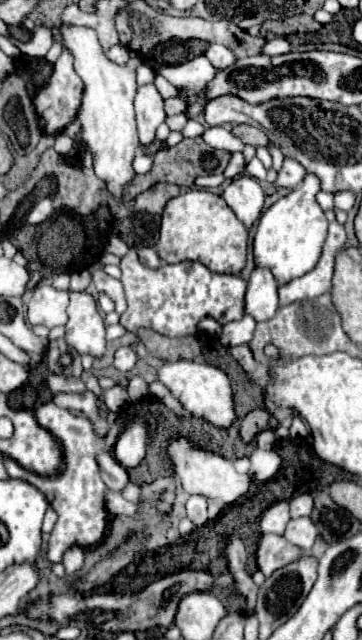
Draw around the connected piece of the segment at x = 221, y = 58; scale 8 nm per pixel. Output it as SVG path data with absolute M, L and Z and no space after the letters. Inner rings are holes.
M210 44L208 50L206 50L206 58L208 58L208 60L214 64L214 68L218 68L218 70L232 66L234 60L236 60L234 54L232 54L226 46L222 46L222 44Z

